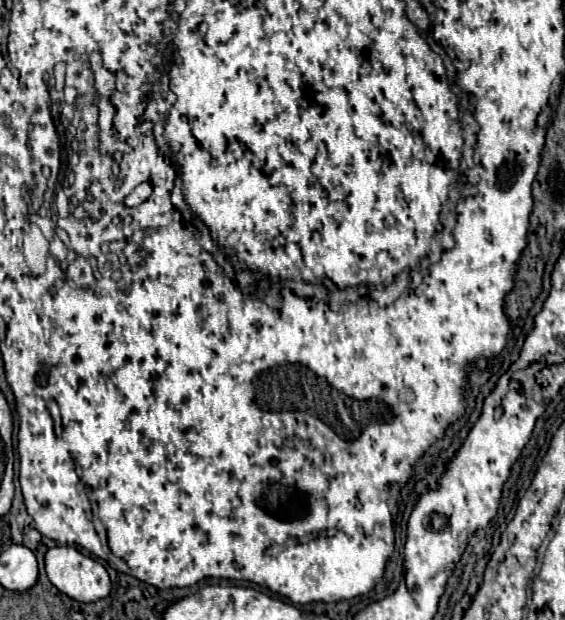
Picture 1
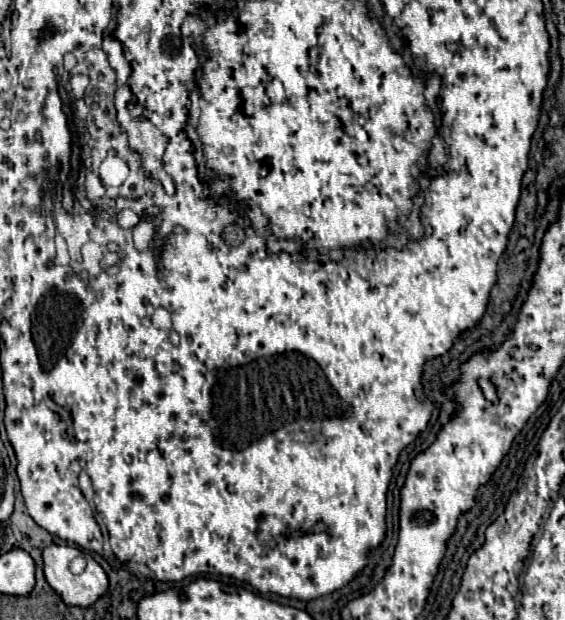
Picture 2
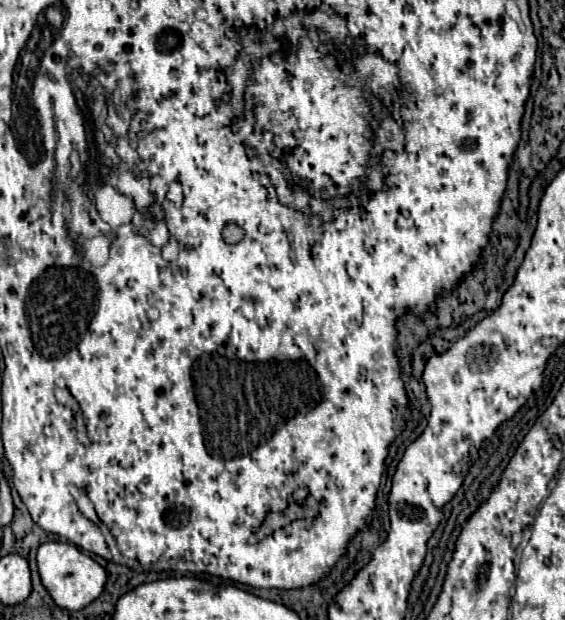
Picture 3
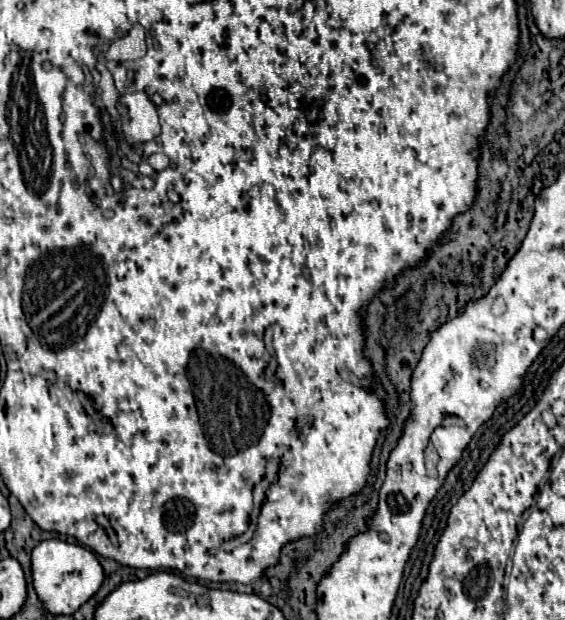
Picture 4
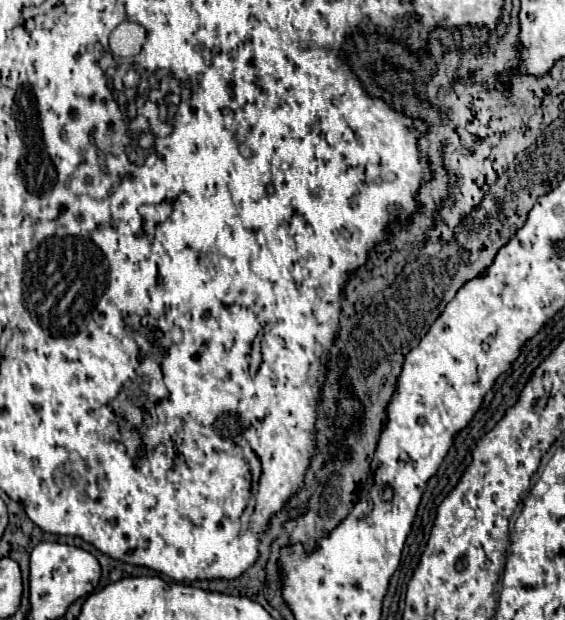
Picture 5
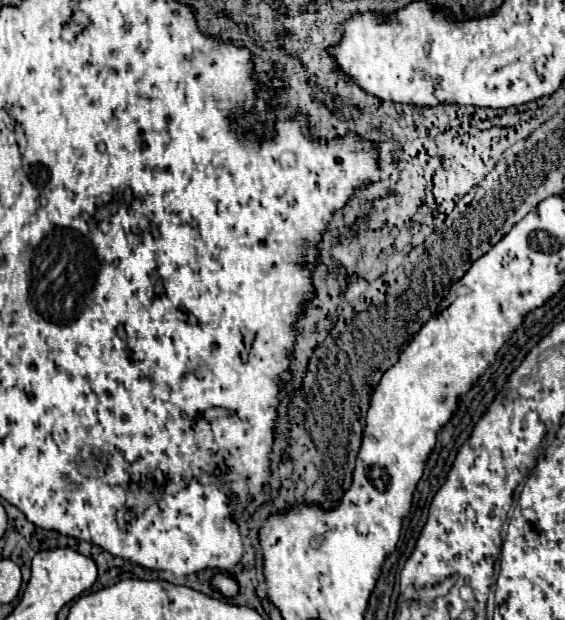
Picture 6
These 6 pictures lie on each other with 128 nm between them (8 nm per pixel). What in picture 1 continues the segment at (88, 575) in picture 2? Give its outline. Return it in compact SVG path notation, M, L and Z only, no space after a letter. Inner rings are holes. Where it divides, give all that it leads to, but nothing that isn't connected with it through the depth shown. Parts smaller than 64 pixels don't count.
M54 546L46 552L46 574L50 578L50 582L64 592L66 596L70 596L72 600L78 602L98 602L102 598L106 598L110 594L110 576L106 572L106 568L96 562L94 558L82 554L78 548L70 548L70 546Z

